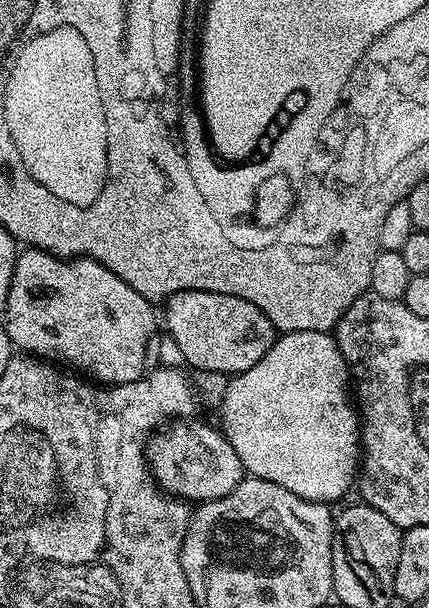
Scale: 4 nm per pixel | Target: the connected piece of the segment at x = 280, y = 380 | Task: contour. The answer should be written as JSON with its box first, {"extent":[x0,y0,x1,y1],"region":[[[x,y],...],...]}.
{"extent":[219,330,363,504],"region":[[[306,330],[290,334],[282,333],[267,352],[267,356],[263,356],[263,360],[259,360],[259,364],[247,368],[247,372],[232,375],[228,382],[229,387],[226,388],[225,395],[221,398],[221,423],[219,426],[226,440],[231,444],[231,448],[235,448],[235,456],[239,456],[246,475],[262,478],[271,484],[279,484],[279,488],[287,488],[287,492],[295,492],[295,496],[299,496],[303,500],[326,504],[334,504],[333,502],[339,501],[352,486],[354,489],[355,479],[359,474],[359,455],[363,450],[359,441],[359,410],[351,397],[349,366],[345,363],[345,357],[339,352],[336,337],[332,333],[307,332]]]}

